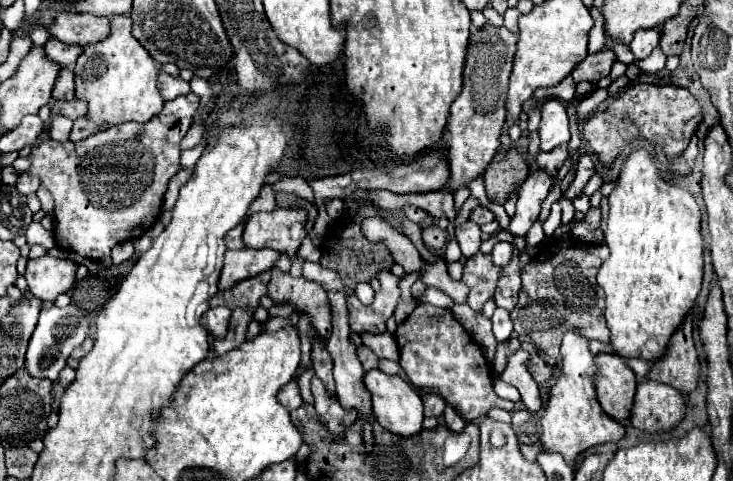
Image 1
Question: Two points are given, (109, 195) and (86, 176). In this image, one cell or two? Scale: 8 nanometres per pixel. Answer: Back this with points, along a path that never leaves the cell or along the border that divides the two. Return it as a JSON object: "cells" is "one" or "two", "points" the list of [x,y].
{"cells":"one","points":[[98,186]]}

